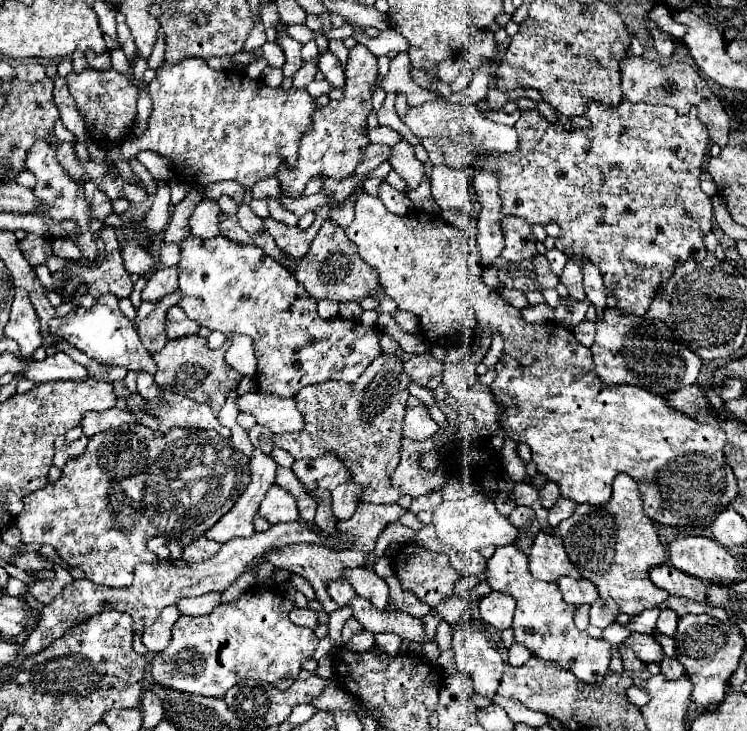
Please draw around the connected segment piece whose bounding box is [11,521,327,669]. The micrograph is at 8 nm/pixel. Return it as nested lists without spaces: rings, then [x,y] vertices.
[[[293,521],[293,523],[277,523],[273,525],[267,533],[255,533],[249,539],[237,537],[231,539],[229,543],[223,543],[221,549],[207,561],[201,563],[193,563],[193,565],[185,565],[185,567],[175,567],[167,561],[157,561],[157,563],[139,563],[135,567],[135,579],[129,587],[105,587],[105,585],[95,585],[89,583],[89,579],[81,579],[71,583],[69,587],[65,587],[65,591],[61,595],[57,595],[51,603],[47,603],[41,609],[41,619],[35,627],[35,631],[27,637],[27,641],[23,643],[23,651],[17,657],[17,661],[13,661],[13,669],[17,669],[17,665],[29,657],[39,653],[41,649],[49,647],[55,639],[61,639],[69,629],[85,623],[91,615],[113,609],[113,611],[121,611],[131,615],[133,619],[133,631],[135,633],[143,633],[147,627],[151,627],[159,613],[163,611],[163,607],[167,605],[175,605],[177,599],[181,597],[195,597],[195,595],[205,595],[205,593],[213,593],[213,591],[225,591],[239,575],[245,573],[247,565],[253,563],[255,559],[261,559],[265,553],[275,551],[275,549],[287,549],[291,545],[297,543],[313,543],[313,545],[325,545],[325,533],[317,527],[317,525],[309,525],[305,521]]]

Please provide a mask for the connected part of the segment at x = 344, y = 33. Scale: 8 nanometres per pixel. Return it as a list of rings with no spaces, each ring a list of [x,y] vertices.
[[[345,23],[343,27],[339,27],[339,29],[331,29],[331,31],[317,31],[317,35],[325,35],[327,39],[347,39],[347,37],[353,37],[353,31],[357,29],[359,25],[355,25],[355,23]]]

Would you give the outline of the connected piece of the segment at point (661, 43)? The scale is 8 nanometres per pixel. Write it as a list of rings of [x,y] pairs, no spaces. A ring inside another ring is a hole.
[[[653,29],[653,31],[651,31],[651,37],[653,37],[653,41],[655,41],[657,53],[659,53],[661,57],[671,57],[671,53],[675,51],[673,39],[671,39],[667,33],[659,31],[659,29]]]

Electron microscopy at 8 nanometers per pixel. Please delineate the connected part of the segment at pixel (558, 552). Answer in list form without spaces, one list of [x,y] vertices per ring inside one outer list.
[[[543,531],[537,533],[531,551],[529,551],[529,569],[533,577],[541,581],[555,581],[561,575],[581,579],[575,565],[569,561],[563,539],[559,535],[547,535]]]

